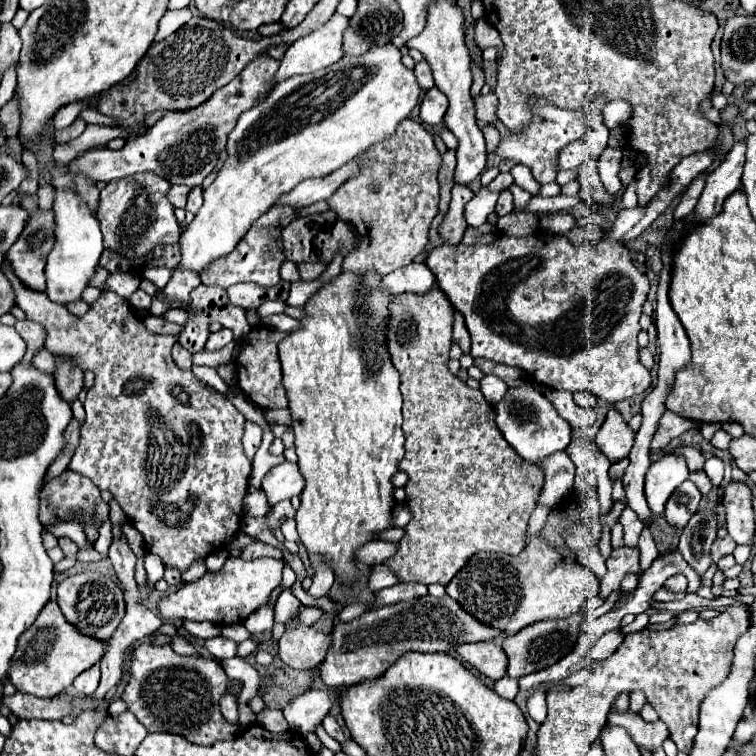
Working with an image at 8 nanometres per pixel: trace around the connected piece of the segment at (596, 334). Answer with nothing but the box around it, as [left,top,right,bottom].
[429,234,651,406]

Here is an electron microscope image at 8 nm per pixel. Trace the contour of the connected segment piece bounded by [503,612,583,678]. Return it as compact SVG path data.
M577 612L575 616L569 616L563 620L543 620L539 624L531 624L531 628L523 628L523 632L517 632L515 636L509 636L507 640L503 640L503 650L509 658L507 674L511 678L521 678L525 674L543 670L555 664L557 660L561 660L563 656L567 656L577 642L581 624L583 624L583 614Z

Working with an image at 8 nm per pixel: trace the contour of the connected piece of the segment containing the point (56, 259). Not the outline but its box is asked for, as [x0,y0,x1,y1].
[45,192,103,304]

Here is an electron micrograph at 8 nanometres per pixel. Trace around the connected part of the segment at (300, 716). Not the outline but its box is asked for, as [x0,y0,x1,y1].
[283,690,333,734]

